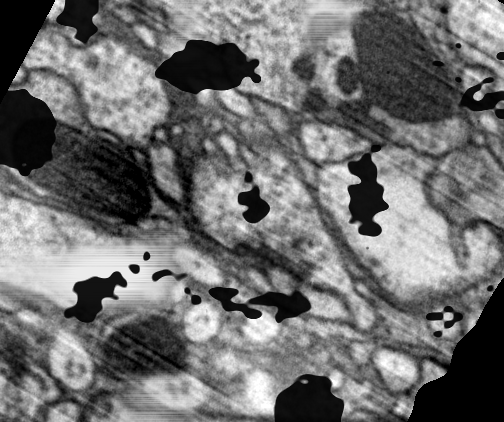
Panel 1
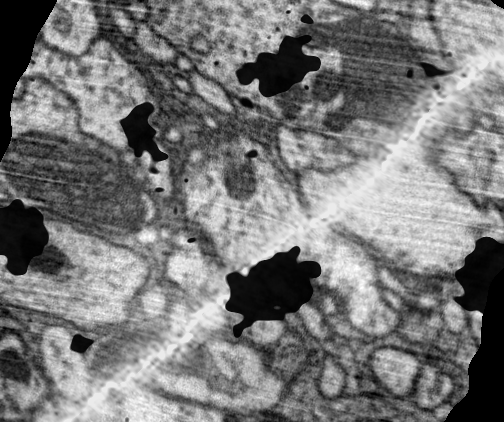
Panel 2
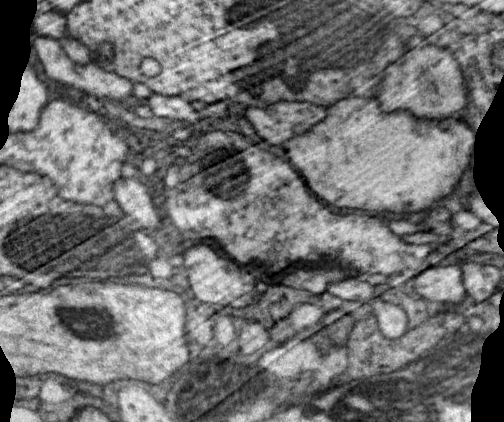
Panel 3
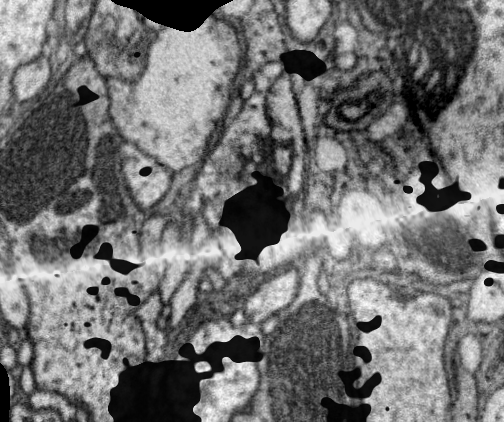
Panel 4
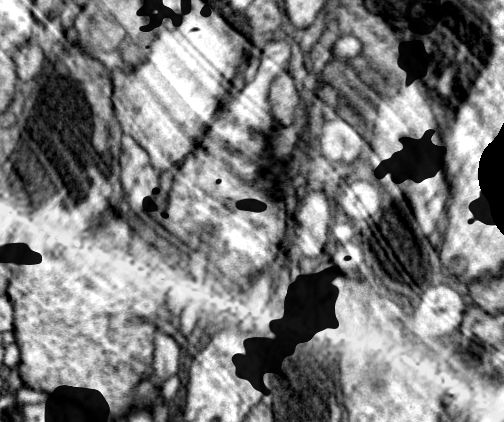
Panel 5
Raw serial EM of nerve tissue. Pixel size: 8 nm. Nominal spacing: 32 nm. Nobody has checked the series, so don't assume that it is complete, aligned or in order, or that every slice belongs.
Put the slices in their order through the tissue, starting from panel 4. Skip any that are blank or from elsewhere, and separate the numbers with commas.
4, 1, 5, 2, 3

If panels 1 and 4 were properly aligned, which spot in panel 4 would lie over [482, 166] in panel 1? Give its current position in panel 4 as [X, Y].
[99, 38]

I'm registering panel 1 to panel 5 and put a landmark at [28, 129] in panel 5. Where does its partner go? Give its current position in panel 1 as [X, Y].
[422, 46]

